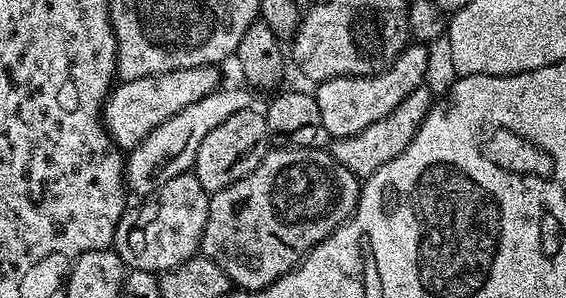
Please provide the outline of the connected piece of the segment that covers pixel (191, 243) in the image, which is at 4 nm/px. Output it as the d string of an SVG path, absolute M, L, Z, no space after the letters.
M192 171L167 179L163 187L144 198L142 205L126 208L113 236L112 248L129 269L142 269L155 274L169 272L187 259L198 256L201 236L207 227L209 192Z

